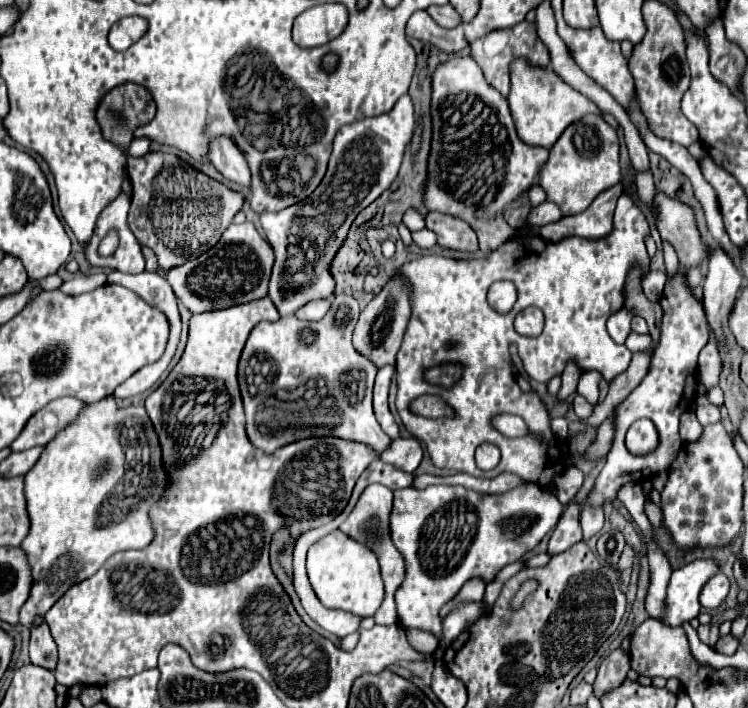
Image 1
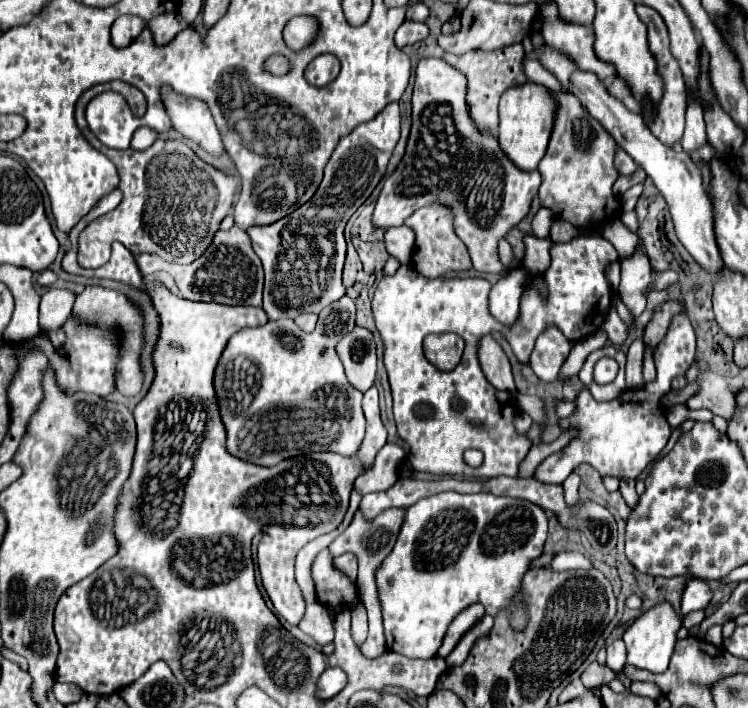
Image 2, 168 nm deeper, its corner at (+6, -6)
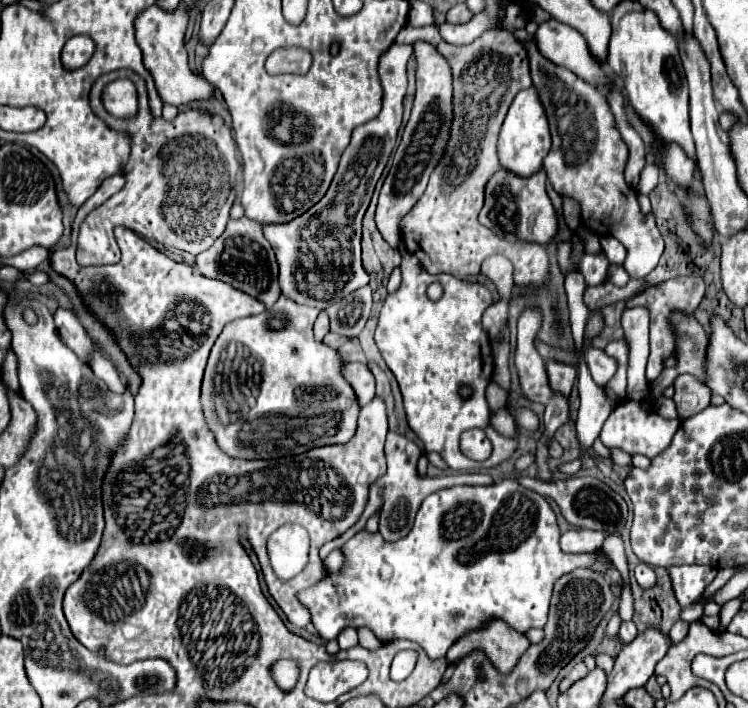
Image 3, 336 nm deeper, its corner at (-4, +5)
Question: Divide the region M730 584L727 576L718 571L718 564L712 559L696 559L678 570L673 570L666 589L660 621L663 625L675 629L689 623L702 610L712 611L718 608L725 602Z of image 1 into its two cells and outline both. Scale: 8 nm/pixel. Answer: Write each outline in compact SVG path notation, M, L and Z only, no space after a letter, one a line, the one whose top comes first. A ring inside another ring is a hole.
M696 559L673 570L660 616L662 624L675 629L696 618L702 611L700 591L714 573L718 573L718 564L712 559Z
M719 571L714 573L714 576L706 582L700 591L699 601L702 610L712 611L725 602L724 599L730 591L730 584L727 576Z

